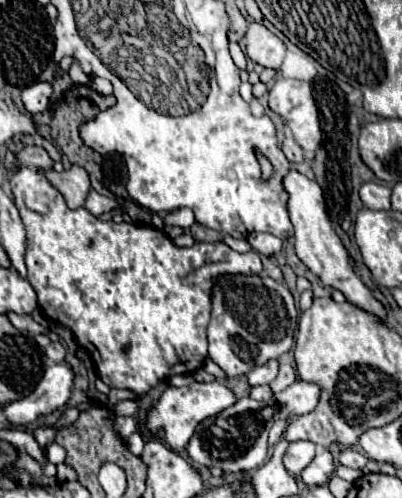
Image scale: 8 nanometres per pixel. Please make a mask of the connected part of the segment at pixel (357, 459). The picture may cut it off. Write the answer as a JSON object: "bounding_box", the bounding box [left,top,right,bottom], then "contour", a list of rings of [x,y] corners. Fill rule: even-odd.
{"bounding_box":[339,448,367,468],"contour":[[[343,448],[339,462],[349,468],[363,468],[367,464],[367,456],[363,452],[359,452],[357,448]]]}

